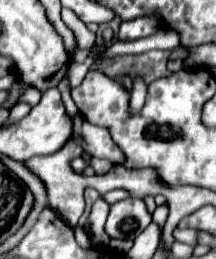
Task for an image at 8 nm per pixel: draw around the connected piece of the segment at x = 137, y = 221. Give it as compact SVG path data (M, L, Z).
M125 198L115 202L109 210L105 232L109 238L135 240L151 224L151 214L143 200Z

